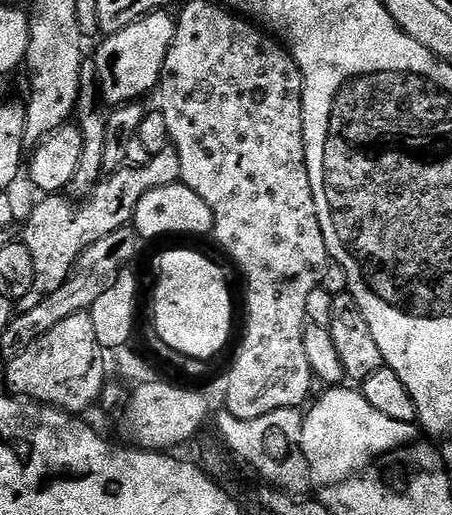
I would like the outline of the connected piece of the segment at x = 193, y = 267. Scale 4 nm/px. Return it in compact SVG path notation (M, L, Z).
M171 249L163 257L163 266L159 269L159 282L155 285L155 330L154 336L159 337L173 351L177 351L186 357L192 357L198 361L210 362L211 357L215 357L227 345L227 340L231 337L231 289L227 286L227 281L223 278L223 273L206 257L203 253L198 253L195 249Z

